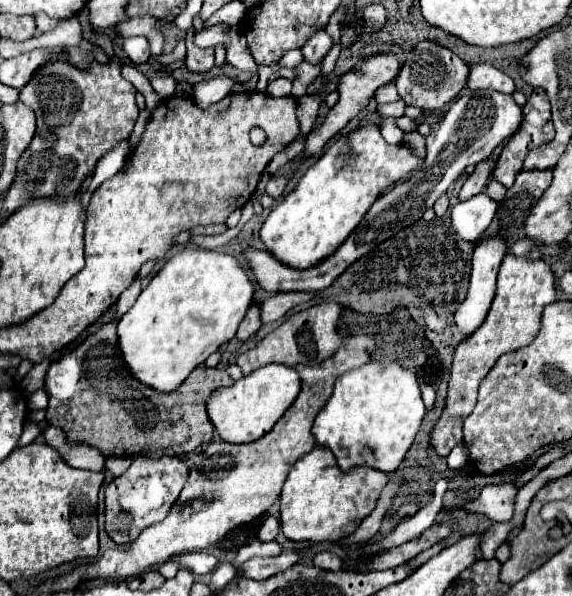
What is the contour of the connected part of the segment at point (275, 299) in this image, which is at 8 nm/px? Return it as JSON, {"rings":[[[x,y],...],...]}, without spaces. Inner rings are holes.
{"rings":[[[286,292],[286,294],[272,294],[266,298],[264,304],[260,304],[262,310],[262,322],[276,322],[280,320],[288,310],[292,310],[296,304],[312,300],[314,292]]]}

